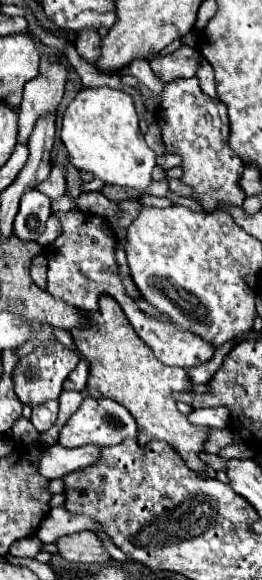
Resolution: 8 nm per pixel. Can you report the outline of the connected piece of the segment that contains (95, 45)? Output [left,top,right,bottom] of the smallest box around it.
[75,30,101,66]

